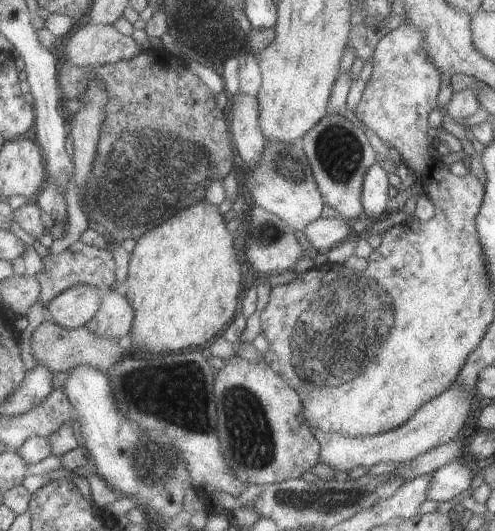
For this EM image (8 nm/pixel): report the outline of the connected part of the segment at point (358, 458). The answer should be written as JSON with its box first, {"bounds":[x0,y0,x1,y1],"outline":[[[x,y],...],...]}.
{"bounds":[312,383,476,477],"outline":[[[454,383],[438,397],[421,405],[406,423],[396,429],[376,434],[373,436],[348,437],[336,432],[325,432],[320,429],[312,430],[313,436],[319,445],[318,463],[328,465],[334,476],[340,477],[352,469],[352,467],[370,468],[377,463],[403,463],[414,459],[417,455],[427,452],[429,449],[448,443],[459,434],[459,429],[466,421],[466,415],[470,411],[470,403],[476,400],[474,389],[470,392],[460,388]]]}

